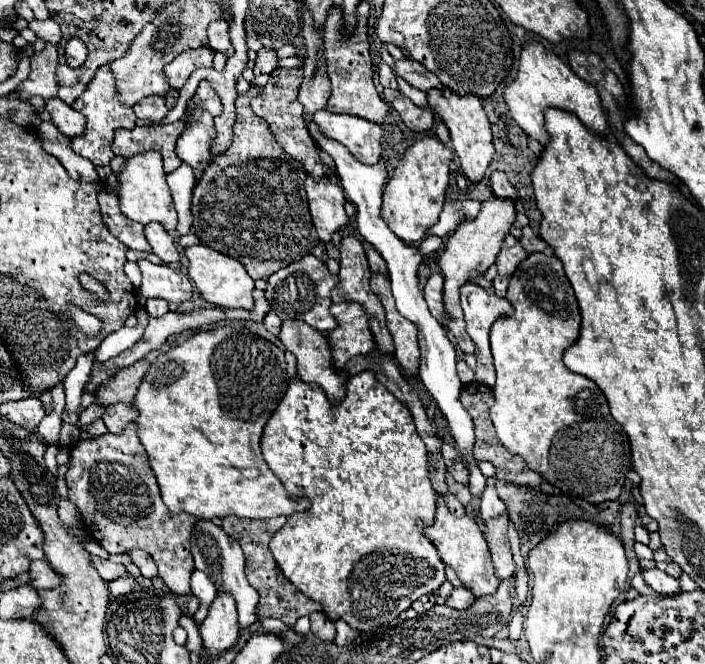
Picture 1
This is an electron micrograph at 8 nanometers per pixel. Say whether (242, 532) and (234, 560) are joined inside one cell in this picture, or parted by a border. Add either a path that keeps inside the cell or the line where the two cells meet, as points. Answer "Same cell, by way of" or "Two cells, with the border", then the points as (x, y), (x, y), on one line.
Two cells, with the border (222, 526), (222, 529), (242, 547), (245, 557), (246, 577), (259, 595), (257, 604), (258, 621)

